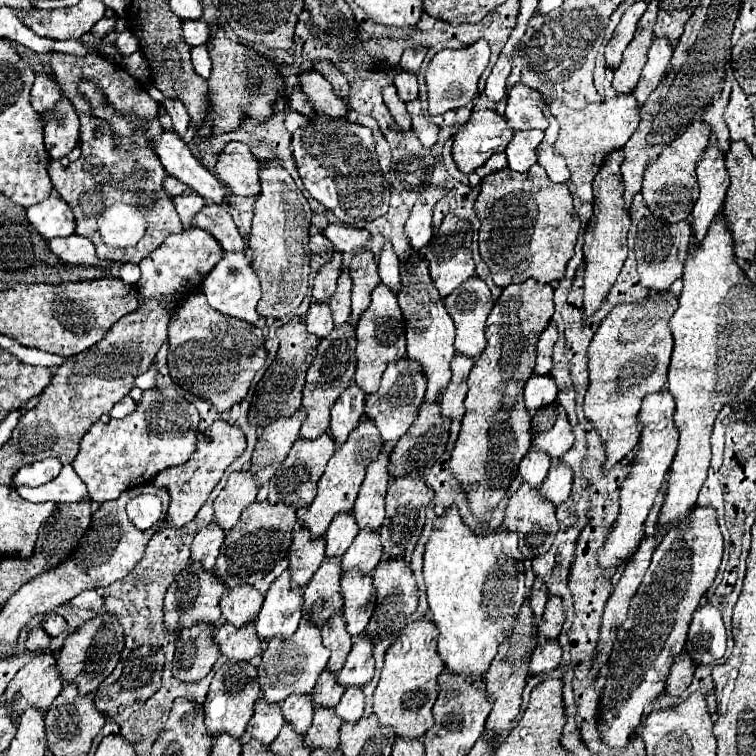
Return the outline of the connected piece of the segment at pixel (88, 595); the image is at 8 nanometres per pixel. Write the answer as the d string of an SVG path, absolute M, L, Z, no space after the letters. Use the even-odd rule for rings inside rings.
M85 590L85 592L81 592L79 596L75 596L71 602L73 602L75 608L95 610L95 612L103 610L103 606L105 606L105 602L103 602L103 598L97 594L97 590Z

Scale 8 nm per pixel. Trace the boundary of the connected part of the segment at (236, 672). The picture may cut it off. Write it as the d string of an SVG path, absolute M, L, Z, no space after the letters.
M225 662L213 676L209 686L203 712L209 736L215 740L219 734L229 734L231 738L241 738L245 726L253 714L253 704L259 698L257 670L249 662Z

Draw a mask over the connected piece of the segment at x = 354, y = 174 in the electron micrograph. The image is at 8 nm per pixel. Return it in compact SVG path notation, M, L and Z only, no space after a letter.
M315 114L293 132L293 158L305 190L331 210L339 222L363 228L387 212L391 186L379 168L371 128L347 122L345 118Z

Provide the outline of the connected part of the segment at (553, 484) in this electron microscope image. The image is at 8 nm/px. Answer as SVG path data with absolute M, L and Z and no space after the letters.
M555 462L553 468L549 470L547 478L543 480L543 484L539 488L539 494L557 508L559 504L563 504L569 498L571 484L573 484L571 468L563 462Z

